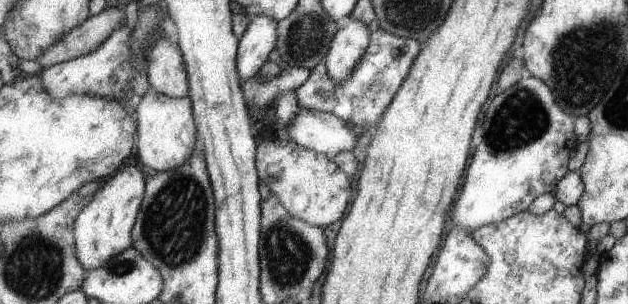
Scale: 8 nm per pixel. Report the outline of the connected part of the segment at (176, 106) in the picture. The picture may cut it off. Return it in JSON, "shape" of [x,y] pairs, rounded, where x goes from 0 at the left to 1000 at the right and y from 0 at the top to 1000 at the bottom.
{"shape":[[[239,293],[213,355],[218,395],[218,520],[225,543],[248,566],[269,566],[291,546],[314,493],[312,388],[301,319],[269,322]]]}

